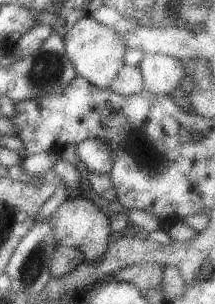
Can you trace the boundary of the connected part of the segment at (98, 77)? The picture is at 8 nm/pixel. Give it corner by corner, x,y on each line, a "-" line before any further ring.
86,16
68,30
63,40
66,56
72,62
77,75
97,88
109,89
112,80
124,66
124,57
128,49
116,32
93,17

